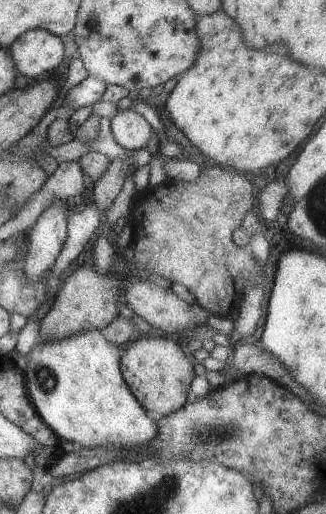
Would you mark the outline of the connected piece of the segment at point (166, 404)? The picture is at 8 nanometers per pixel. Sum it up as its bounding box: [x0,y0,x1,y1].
[121,336,196,416]

